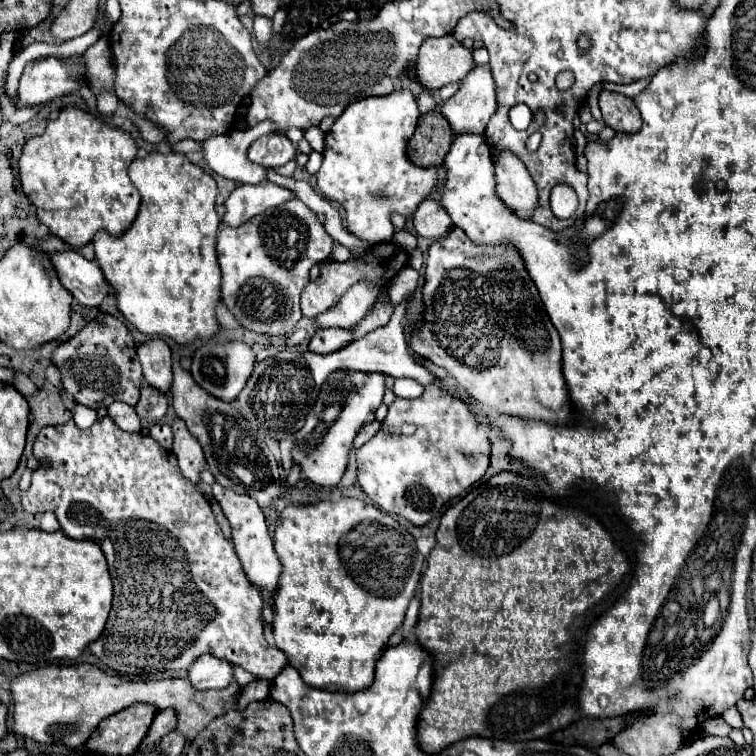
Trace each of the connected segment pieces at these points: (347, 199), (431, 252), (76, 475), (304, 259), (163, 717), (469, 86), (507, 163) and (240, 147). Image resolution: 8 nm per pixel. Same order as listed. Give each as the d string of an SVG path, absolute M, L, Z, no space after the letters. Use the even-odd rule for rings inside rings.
M396 89L384 97L366 97L344 109L344 113L334 121L334 127L326 133L326 149L324 163L318 171L318 187L320 193L338 201L346 209L348 231L372 245L382 241L392 241L394 227L390 223L390 213L402 213L404 217L412 217L418 203L426 199L438 183L436 169L420 169L406 157L406 143L416 129L416 121L420 117L416 99L408 89Z
M453 227L446 237L432 243L428 249L422 301L424 321L412 331L412 351L436 363L438 367L444 367L448 375L460 387L464 387L472 399L484 405L486 411L520 415L558 425L574 419L568 389L562 377L562 347L558 331L550 323L538 289L532 283L524 261L520 259L520 253L516 251L516 247L512 247L512 243L476 245L468 239L468 235L464 235L464 231ZM484 335L490 335L490 361L486 359L488 341L482 341Z
M104 417L102 421L96 421L90 429L78 429L74 421L68 421L64 425L50 425L44 427L36 441L34 441L34 455L38 455L40 459L50 459L50 467L40 467L36 471L32 471L32 483L28 487L28 491L22 493L22 507L28 513L44 513L44 511L52 511L58 521L62 531L72 537L72 539L92 539L96 541L106 559L108 559L108 567L110 567L110 575L114 581L114 601L112 601L112 611L110 617L106 621L106 629L104 633L90 645L90 651L114 673L120 675L154 675L154 673L162 673L162 671L176 671L176 669L188 669L200 655L210 653L214 657L226 659L234 665L244 667L248 673L256 675L256 677L264 677L264 679L274 679L282 667L286 665L286 655L278 649L268 645L268 641L264 639L264 625L262 625L262 599L256 587L252 587L252 583L248 583L248 577L244 575L242 567L240 567L240 559L234 551L234 545L224 537L220 525L216 523L216 517L212 513L210 501L196 489L196 485L188 483L188 479L184 479L184 475L180 475L180 467L176 463L176 457L172 455L172 451L166 451L162 445L158 445L150 435L140 435L140 433L126 433L120 427L116 427L116 423L110 417Z
M300 199L288 201L282 207L268 209L258 217L248 219L240 227L232 229L220 225L218 233L218 261L222 269L222 303L242 323L242 327L260 335L292 335L296 323L302 319L300 293L310 281L310 269L326 261L332 253L332 237L324 231L316 213L308 209Z
M160 711L160 713L154 717L154 721L152 721L152 725L150 725L150 731L148 731L148 735L144 737L140 749L152 747L156 741L160 741L160 739L162 739L166 733L170 733L174 727L176 727L176 711Z
M490 65L474 67L462 79L458 93L452 95L448 101L444 101L440 105L440 113L450 123L454 135L462 135L462 133L484 135L488 119L494 115L494 111L496 111L496 89L494 89L494 77L492 77L492 71L490 71Z
M500 151L492 155L496 173L496 193L500 199L520 217L528 219L538 205L536 185L524 163L512 155L512 151Z
M270 121L258 123L248 131L230 131L228 135L214 135L202 141L204 163L224 179L238 183L262 183L266 181L266 169L258 163L248 163L248 147L260 135L274 131Z

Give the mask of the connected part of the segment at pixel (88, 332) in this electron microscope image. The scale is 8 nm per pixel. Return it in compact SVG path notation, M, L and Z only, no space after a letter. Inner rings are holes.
M110 315L88 323L74 339L60 343L52 353L54 365L60 369L64 389L76 399L76 403L90 409L106 407L112 399L120 399L128 405L136 405L142 385L142 367L136 357L136 345L126 329L126 325ZM98 387L118 387L116 389L98 389Z

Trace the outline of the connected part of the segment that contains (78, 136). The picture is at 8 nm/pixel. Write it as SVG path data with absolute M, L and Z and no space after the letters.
M76 107L62 109L58 119L50 121L40 137L28 139L20 157L20 183L32 205L36 207L36 217L44 223L56 237L60 237L70 247L88 245L98 231L106 231L120 237L138 215L140 193L128 177L128 167L136 159L136 145L128 133L98 121L94 115L80 111Z

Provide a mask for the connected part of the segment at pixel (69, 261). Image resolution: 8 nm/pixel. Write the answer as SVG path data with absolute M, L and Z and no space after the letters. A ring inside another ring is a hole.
M60 251L48 255L56 267L58 279L72 297L86 307L96 307L108 295L108 281L104 279L98 263L84 259L78 251Z

